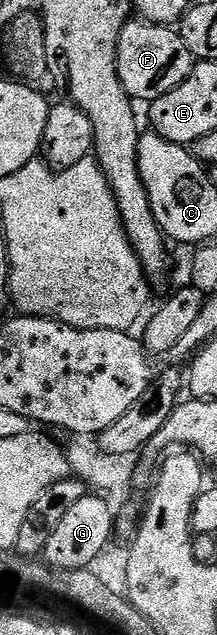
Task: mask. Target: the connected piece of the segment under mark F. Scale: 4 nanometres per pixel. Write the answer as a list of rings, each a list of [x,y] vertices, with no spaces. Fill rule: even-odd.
[[[130,19],[119,35],[119,79],[134,102],[148,103],[159,99],[159,95],[167,95],[167,91],[179,87],[179,83],[189,77],[194,64],[194,55],[176,28],[155,25],[144,19]]]

